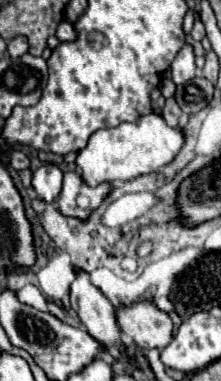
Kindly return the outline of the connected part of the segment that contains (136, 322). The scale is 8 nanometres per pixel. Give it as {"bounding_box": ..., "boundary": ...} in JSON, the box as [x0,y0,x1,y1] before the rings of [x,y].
{"bounding_box":[116,300,172,350],"boundary":[[[154,300],[122,304],[116,308],[116,320],[122,334],[126,334],[144,350],[162,350],[172,340],[172,320],[156,306]]]}

